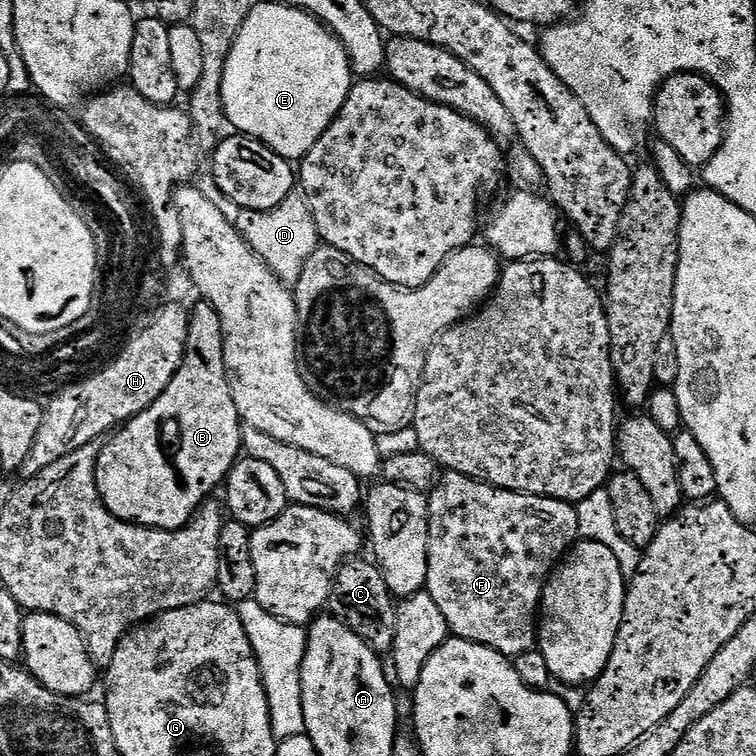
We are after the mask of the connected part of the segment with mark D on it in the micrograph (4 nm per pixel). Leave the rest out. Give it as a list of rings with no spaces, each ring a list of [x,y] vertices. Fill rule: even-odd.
[[[293,192],[274,211],[252,211],[239,209],[234,216],[234,223],[240,234],[252,249],[283,280],[299,279],[305,262],[320,247],[320,235],[317,224],[308,212],[307,201],[303,195]]]

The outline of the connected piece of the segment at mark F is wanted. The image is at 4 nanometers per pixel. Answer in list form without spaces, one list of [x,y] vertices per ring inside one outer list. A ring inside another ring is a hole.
[[[445,471],[427,493],[428,517],[430,518],[430,546],[428,547],[428,582],[426,590],[438,602],[438,610],[446,614],[448,631],[453,637],[469,640],[475,644],[484,644],[495,652],[507,656],[530,652],[538,644],[538,609],[540,597],[544,595],[544,581],[552,575],[553,568],[564,559],[569,548],[580,536],[576,509],[567,500],[555,500],[545,496],[527,496],[524,492],[511,492],[505,488],[495,488],[483,480],[475,480],[466,474]]]

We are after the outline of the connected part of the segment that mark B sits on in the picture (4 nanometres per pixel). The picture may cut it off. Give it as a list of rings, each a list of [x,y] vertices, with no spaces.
[[[199,303],[191,305],[186,350],[170,386],[166,386],[164,393],[145,412],[129,420],[107,441],[109,444],[105,443],[100,449],[96,463],[100,497],[104,505],[127,524],[165,530],[187,527],[199,508],[213,495],[211,492],[227,481],[232,467],[242,456],[242,421],[238,406],[234,406],[232,381],[224,362],[222,322],[212,304]]]

